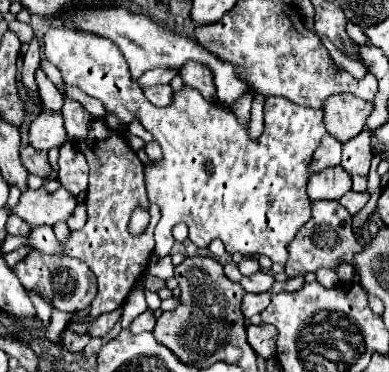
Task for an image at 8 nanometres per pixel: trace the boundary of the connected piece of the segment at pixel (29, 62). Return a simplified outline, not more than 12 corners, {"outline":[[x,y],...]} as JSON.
{"outline":[[32,38],[24,54],[22,82],[36,94],[34,72],[42,60],[40,42]]}

